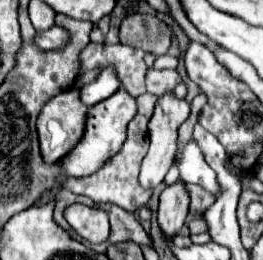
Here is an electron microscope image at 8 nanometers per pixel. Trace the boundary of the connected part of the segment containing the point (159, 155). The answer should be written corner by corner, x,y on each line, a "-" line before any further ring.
173,92
159,98
149,120
149,152
141,164
139,182
143,182
143,188
155,188
165,178
177,152
177,130
189,118
189,112
189,104
177,100

